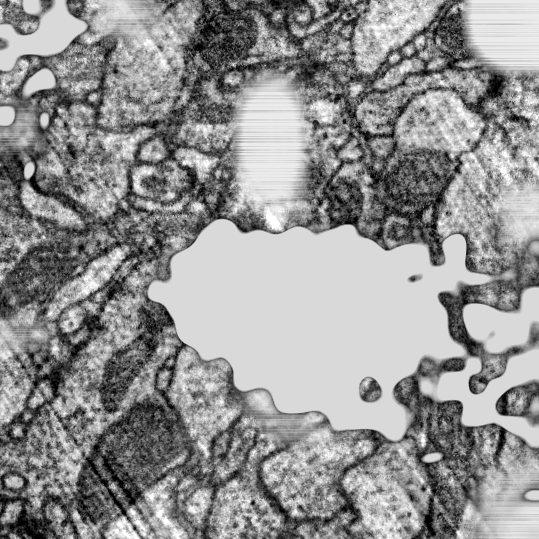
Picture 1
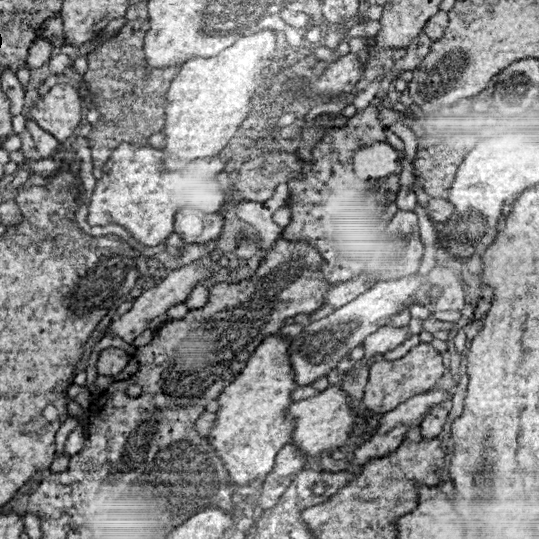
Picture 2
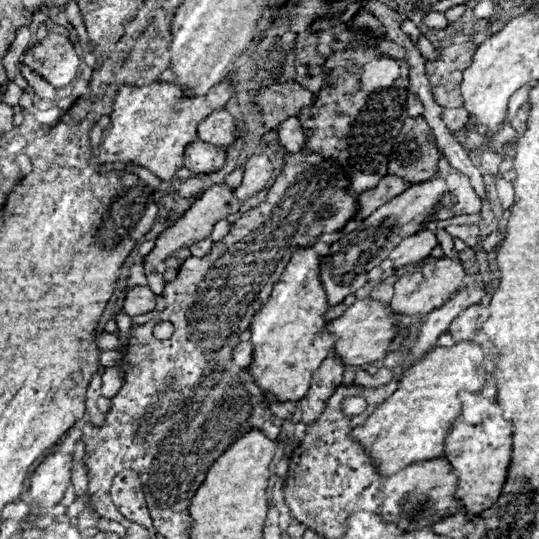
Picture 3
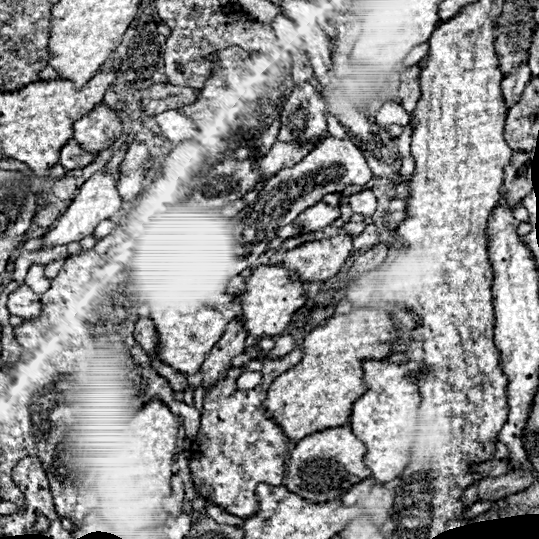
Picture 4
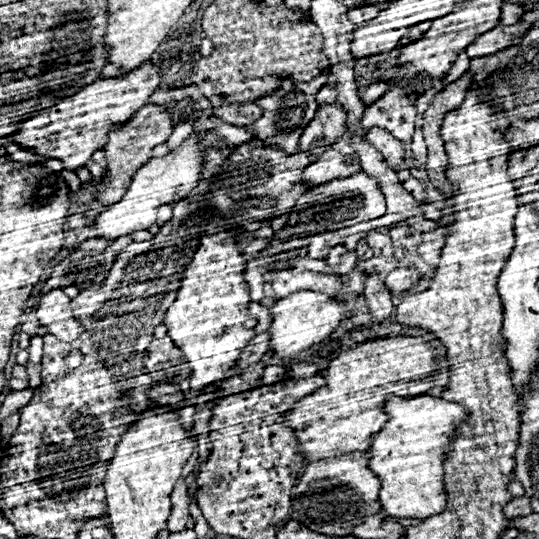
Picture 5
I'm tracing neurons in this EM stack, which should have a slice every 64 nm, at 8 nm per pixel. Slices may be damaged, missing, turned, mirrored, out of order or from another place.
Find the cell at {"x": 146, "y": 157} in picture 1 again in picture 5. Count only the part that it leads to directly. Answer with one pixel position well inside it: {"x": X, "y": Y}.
{"x": 129, "y": 148}

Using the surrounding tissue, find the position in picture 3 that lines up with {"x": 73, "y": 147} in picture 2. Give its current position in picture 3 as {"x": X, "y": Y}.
{"x": 75, "y": 93}

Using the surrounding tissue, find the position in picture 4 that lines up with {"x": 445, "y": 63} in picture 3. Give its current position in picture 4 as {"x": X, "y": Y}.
{"x": 327, "y": 31}

